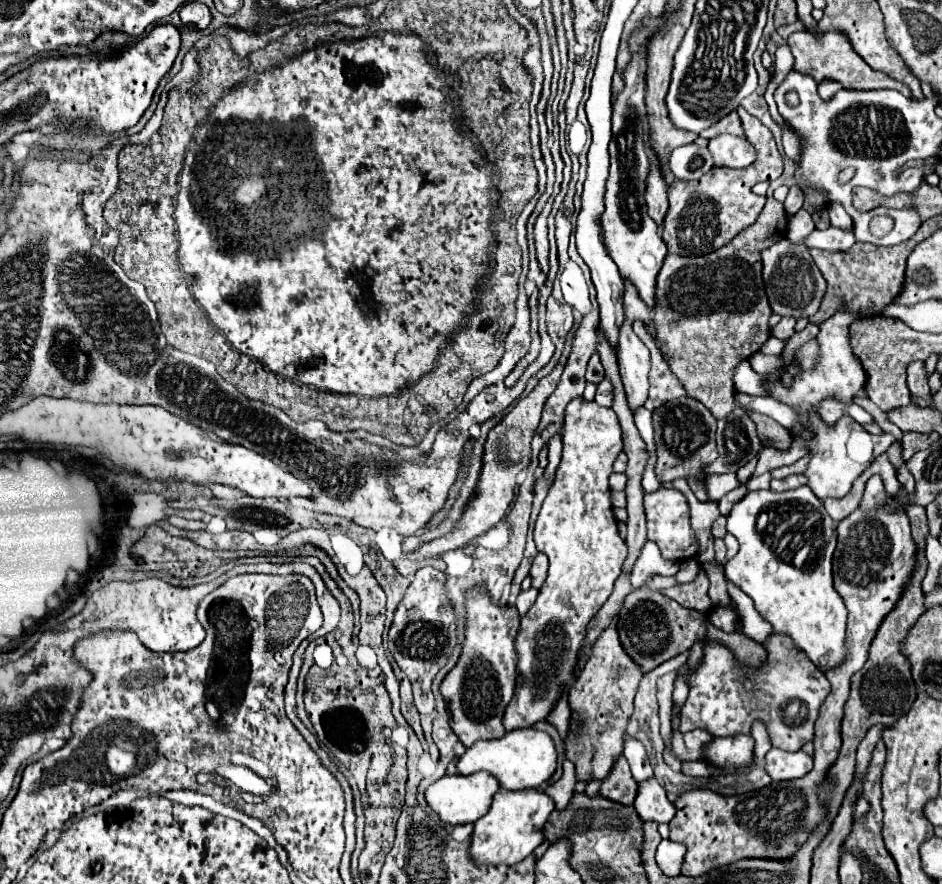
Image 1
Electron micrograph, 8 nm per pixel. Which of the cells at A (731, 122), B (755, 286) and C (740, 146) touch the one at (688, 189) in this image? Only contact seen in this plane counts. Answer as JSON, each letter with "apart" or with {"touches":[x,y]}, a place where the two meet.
{"A":{"touches":[741,122]},"B":{"touches":[724,244]},"C":{"touches":[746,166]}}

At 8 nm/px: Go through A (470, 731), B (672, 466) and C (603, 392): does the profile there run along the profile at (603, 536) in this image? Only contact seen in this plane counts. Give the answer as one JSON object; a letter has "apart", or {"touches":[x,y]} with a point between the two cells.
{"A":{"touches":[516,675]},"B":"apart","C":{"touches":[601,405]}}

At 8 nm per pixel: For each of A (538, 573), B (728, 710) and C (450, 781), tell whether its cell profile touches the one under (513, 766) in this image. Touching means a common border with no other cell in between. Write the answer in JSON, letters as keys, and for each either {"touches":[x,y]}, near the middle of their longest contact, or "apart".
{"A":"apart","B":"apart","C":{"touches":[483,770]}}

